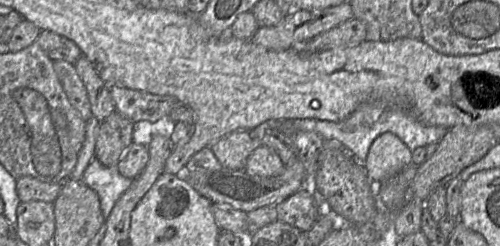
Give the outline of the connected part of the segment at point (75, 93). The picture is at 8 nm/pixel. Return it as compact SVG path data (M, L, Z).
M54 60L53 67L72 106L79 112L85 122L91 119L93 114L87 90L74 64L63 60Z

